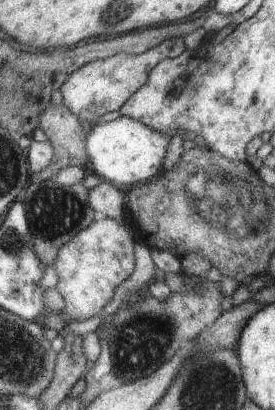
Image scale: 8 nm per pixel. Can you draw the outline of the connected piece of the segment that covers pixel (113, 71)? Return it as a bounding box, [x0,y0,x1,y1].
[61,37,185,125]

